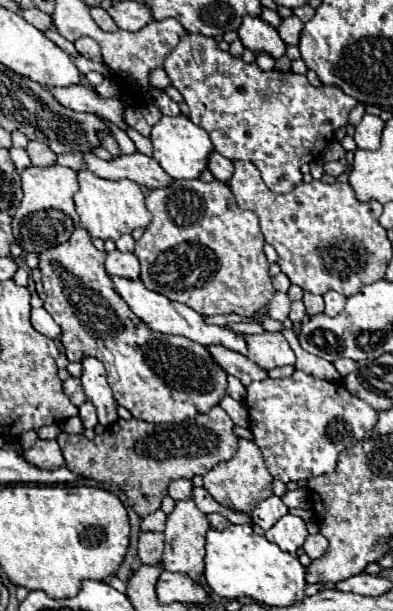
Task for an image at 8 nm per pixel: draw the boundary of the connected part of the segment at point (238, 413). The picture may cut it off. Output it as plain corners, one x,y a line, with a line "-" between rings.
225,396
219,406
229,414
229,418
231,418
237,426
243,426
243,428
249,426
249,414
247,414
247,410
245,410
245,404
233,400
231,396

